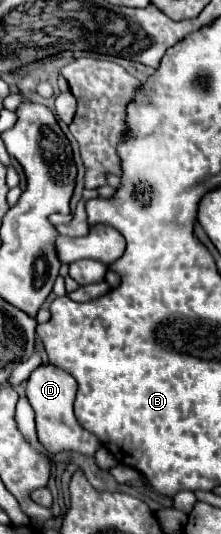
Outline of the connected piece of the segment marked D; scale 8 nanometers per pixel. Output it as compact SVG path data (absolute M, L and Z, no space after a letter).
M41 364L39 368L35 368L35 372L31 372L26 383L26 396L35 412L37 436L51 454L57 454L63 450L79 450L81 454L93 456L101 448L101 442L91 432L87 432L73 414L77 382L69 372L65 372L53 364Z

